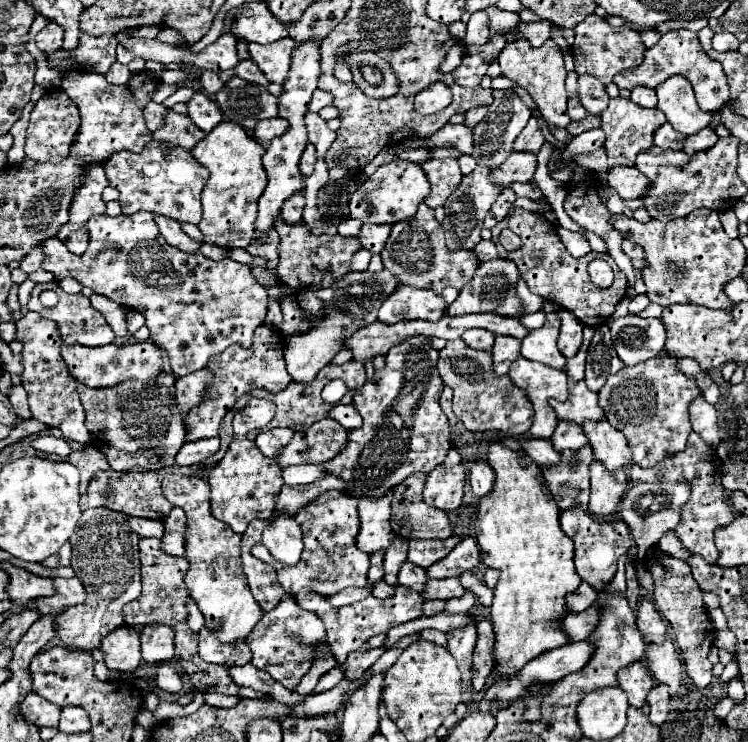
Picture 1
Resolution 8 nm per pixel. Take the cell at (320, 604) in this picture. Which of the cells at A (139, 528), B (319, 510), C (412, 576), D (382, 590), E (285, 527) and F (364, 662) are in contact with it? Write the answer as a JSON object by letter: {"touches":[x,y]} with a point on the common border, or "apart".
{"A":"apart","B":{"touches":[312,591]},"C":{"touches":[408,588]},"D":{"touches":[389,596]},"E":"apart","F":{"touches":[351,651]}}

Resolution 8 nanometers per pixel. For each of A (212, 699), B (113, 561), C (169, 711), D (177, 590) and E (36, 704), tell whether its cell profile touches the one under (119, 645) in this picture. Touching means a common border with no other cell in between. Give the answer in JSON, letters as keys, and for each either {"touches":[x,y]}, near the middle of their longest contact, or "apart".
{"A":"apart","B":{"touches":[107,634]},"C":"apart","D":{"touches":[132,625]},"E":"apart"}

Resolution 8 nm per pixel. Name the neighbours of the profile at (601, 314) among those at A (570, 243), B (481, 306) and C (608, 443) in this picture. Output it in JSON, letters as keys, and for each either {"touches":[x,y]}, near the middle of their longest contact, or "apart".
{"A":{"touches":[566,248]},"B":{"touches":[513,262]},"C":"apart"}

